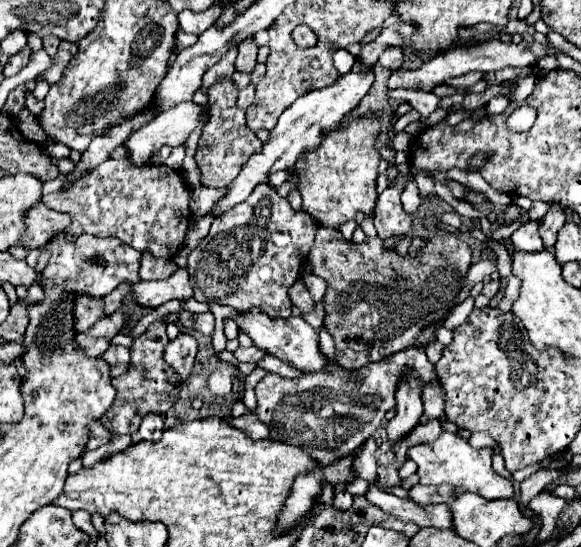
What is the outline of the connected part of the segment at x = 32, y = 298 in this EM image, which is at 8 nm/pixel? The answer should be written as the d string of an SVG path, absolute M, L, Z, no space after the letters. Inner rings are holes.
M32 284L32 286L28 288L28 294L26 294L24 298L20 298L20 302L26 304L26 306L38 304L38 302L42 302L42 300L44 300L44 290L42 290L41 286L36 286L36 284Z

